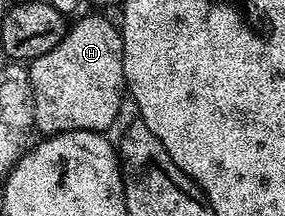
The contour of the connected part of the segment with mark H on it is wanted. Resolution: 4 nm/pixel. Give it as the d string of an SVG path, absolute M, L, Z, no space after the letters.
M85 16L68 29L65 37L49 53L35 57L28 65L33 97L35 98L36 131L41 134L58 132L104 133L121 112L121 99L127 96L123 74L123 38L120 27L105 16Z

